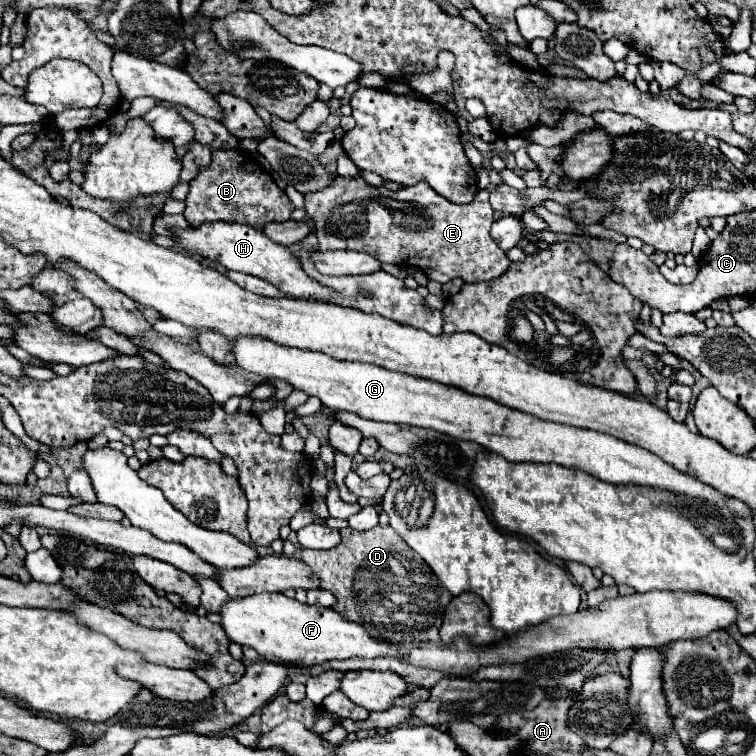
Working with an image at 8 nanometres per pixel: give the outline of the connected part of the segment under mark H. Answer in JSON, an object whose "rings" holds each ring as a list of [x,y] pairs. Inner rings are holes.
{"rings":[[[216,222],[216,224],[204,224],[198,228],[188,228],[188,230],[174,230],[180,236],[180,246],[186,248],[192,254],[200,254],[204,258],[210,258],[214,262],[224,264],[228,270],[238,270],[244,274],[258,276],[270,284],[274,284],[278,290],[292,298],[300,300],[330,300],[332,298],[332,288],[320,284],[318,280],[310,278],[298,256],[290,252],[286,246],[276,244],[264,236],[262,230],[248,228],[246,224],[228,224],[228,222]]]}

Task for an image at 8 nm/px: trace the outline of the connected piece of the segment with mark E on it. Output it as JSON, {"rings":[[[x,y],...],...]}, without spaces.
{"rings":[[[336,178],[328,188],[320,190],[320,194],[316,192],[308,192],[304,196],[304,202],[306,202],[306,212],[308,216],[314,218],[316,222],[316,236],[318,236],[318,250],[358,250],[358,252],[368,252],[372,256],[376,256],[380,262],[384,264],[396,264],[396,266],[412,266],[412,268],[420,268],[428,278],[432,280],[438,280],[438,282],[450,282],[454,278],[462,278],[464,282],[482,282],[482,280],[494,280],[494,278],[500,278],[500,274],[504,274],[508,268],[510,268],[510,258],[506,256],[506,252],[492,240],[490,236],[490,228],[494,224],[494,212],[490,208],[488,202],[472,202],[472,204],[454,204],[446,198],[442,198],[440,194],[436,194],[426,182],[418,182],[414,186],[406,186],[406,188],[400,188],[396,192],[388,190],[388,188],[374,188],[370,184],[366,184],[362,178]]]}

